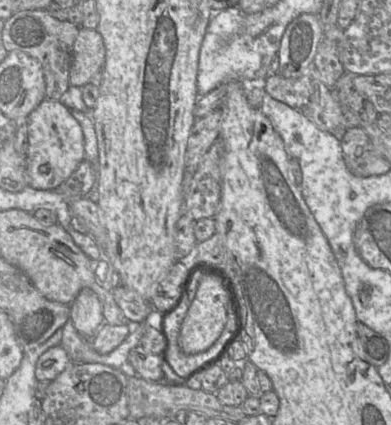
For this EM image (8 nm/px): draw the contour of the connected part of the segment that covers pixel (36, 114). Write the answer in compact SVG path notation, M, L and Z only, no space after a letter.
M44 99L25 119L28 129L26 172L28 186L56 190L85 158L81 126L59 100Z

